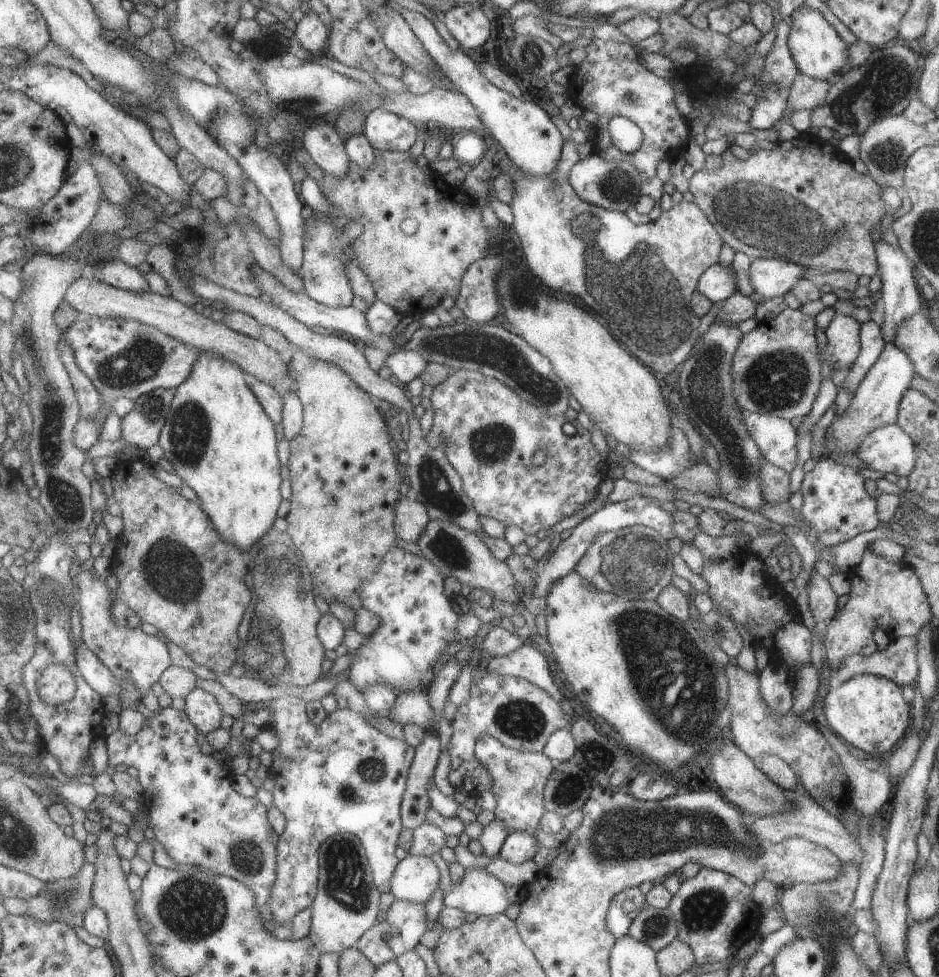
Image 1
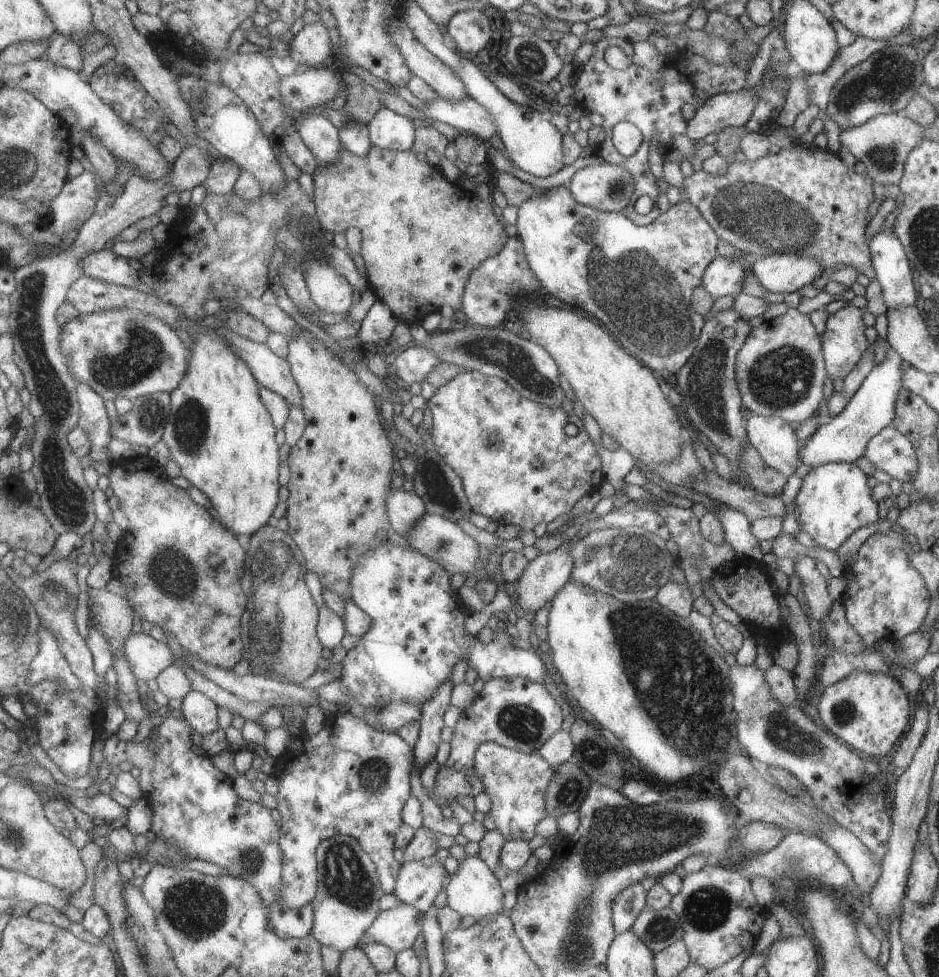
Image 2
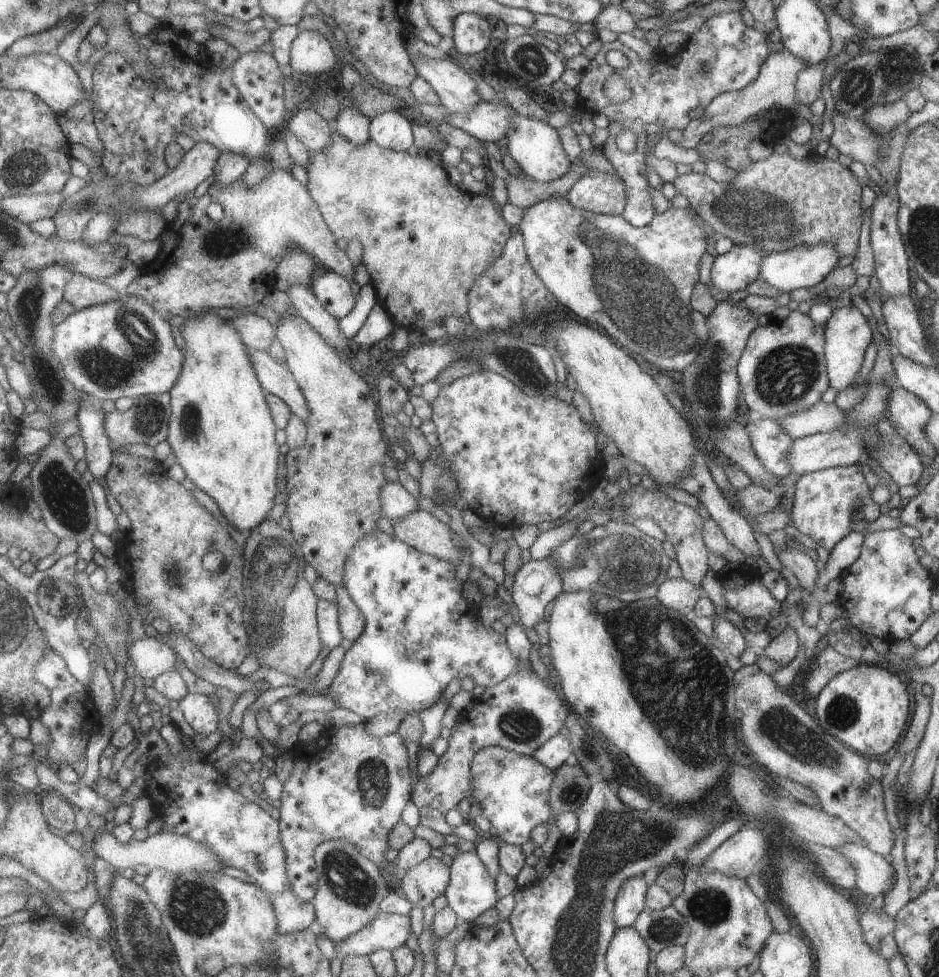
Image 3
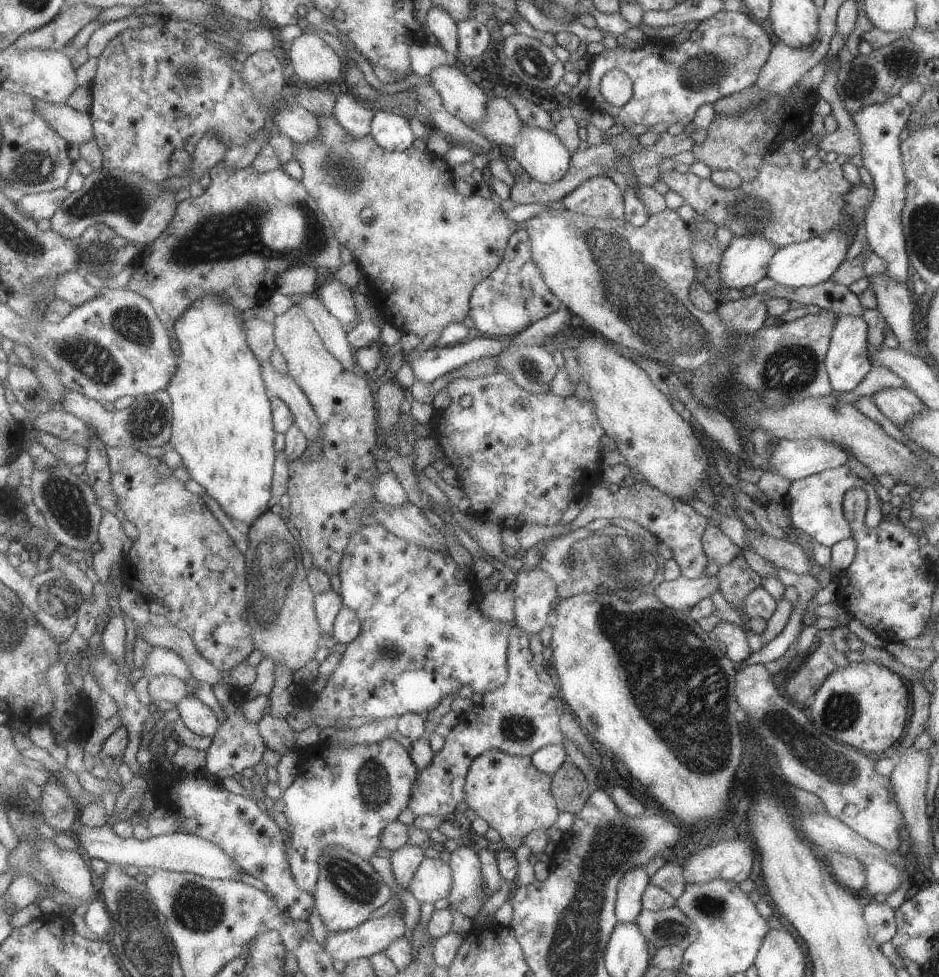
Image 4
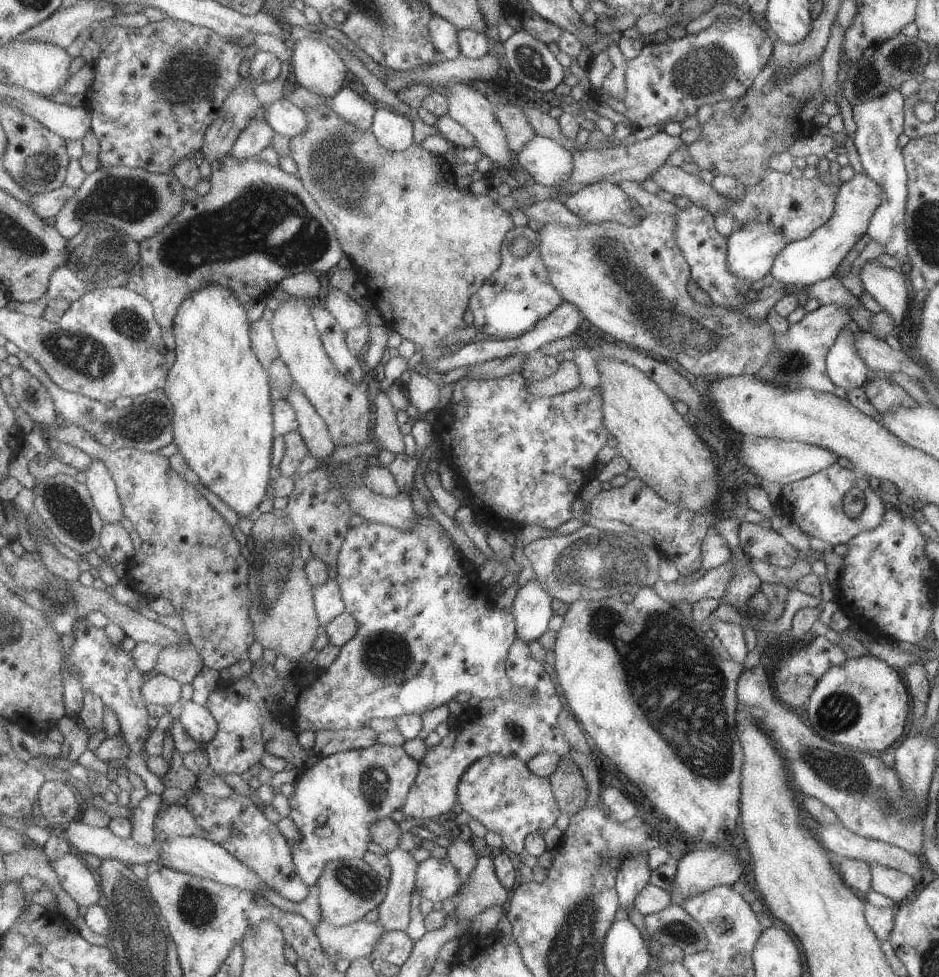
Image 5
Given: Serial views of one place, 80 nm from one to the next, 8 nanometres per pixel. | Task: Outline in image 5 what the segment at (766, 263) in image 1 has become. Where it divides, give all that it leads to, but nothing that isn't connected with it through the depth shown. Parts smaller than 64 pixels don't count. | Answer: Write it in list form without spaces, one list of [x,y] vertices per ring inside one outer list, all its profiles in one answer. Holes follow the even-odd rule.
[[[855,173],[850,180],[839,185],[837,194],[834,196],[833,214],[819,228],[811,232],[809,236],[787,243],[786,247],[775,256],[768,277],[778,280],[787,286],[803,287],[831,277],[845,254],[866,233],[869,219],[873,216],[873,211],[879,206],[881,201],[882,188],[867,173]]]

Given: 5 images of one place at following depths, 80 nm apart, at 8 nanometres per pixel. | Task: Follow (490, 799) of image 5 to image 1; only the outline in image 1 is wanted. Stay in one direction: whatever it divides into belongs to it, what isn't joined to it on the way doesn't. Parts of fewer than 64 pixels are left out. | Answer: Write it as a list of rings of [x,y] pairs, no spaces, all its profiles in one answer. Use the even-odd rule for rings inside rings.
[[[489,735],[481,736],[479,742],[476,744],[475,753],[481,764],[484,764],[488,768],[495,781],[491,790],[497,800],[495,818],[504,822],[505,828],[508,828],[510,834],[521,831],[535,836],[540,830],[541,819],[544,818],[547,811],[545,802],[546,786],[553,771],[555,771],[557,763],[551,757],[548,757],[544,751],[520,751],[512,749]]]

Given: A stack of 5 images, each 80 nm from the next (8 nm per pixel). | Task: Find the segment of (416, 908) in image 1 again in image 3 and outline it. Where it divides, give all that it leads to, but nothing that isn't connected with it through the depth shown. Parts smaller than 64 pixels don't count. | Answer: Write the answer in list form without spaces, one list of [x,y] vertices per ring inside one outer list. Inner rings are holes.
[[[381,913],[365,929],[336,944],[337,953],[343,959],[351,954],[369,955],[375,950],[395,951],[411,937],[411,914]]]

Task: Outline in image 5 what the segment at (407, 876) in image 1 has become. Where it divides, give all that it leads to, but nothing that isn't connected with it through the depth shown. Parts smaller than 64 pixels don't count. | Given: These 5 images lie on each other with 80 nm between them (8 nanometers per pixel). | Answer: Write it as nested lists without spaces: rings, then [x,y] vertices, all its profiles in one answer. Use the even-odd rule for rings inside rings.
[[[430,856],[419,865],[416,888],[425,899],[433,902],[453,899],[463,884],[458,868],[448,858],[441,860]]]

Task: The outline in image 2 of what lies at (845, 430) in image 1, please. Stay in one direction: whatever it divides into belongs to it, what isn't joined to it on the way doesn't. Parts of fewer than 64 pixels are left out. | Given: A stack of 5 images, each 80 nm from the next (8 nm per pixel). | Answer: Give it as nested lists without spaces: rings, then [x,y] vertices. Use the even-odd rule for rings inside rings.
[[[887,348],[885,358],[873,366],[845,408],[828,423],[817,427],[803,444],[798,444],[800,464],[807,464],[812,469],[827,463],[853,463],[864,456],[867,441],[889,425],[893,418],[895,397],[902,388],[901,367],[902,358]]]

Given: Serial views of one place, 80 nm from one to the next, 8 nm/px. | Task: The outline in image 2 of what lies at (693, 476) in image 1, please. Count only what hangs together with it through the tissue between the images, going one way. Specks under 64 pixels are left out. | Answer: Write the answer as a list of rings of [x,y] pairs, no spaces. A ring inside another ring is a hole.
[[[713,471],[700,473],[691,489],[742,512],[749,521],[765,517],[784,518],[783,502],[779,495],[763,494],[751,484],[730,483]]]

